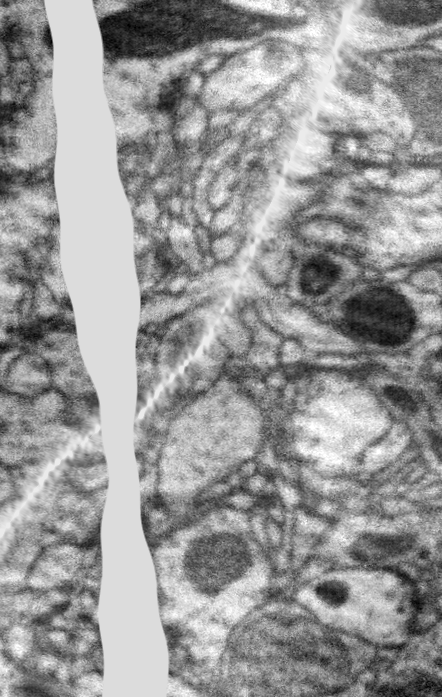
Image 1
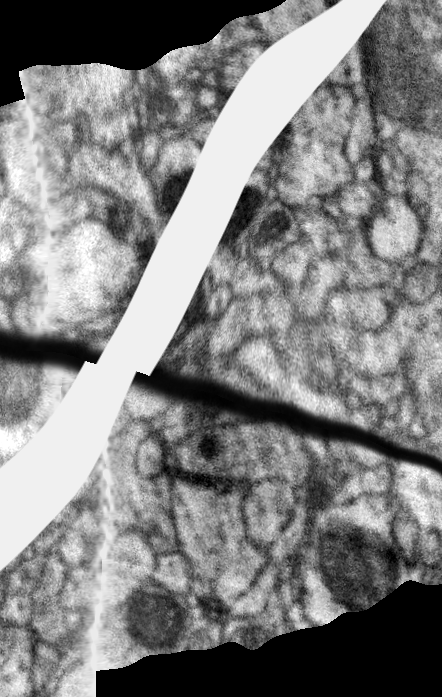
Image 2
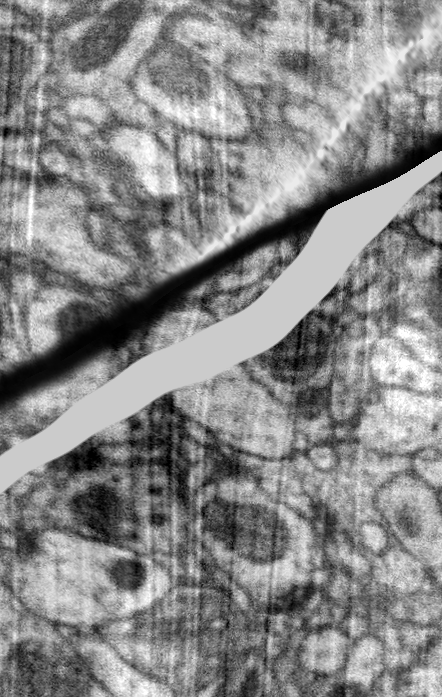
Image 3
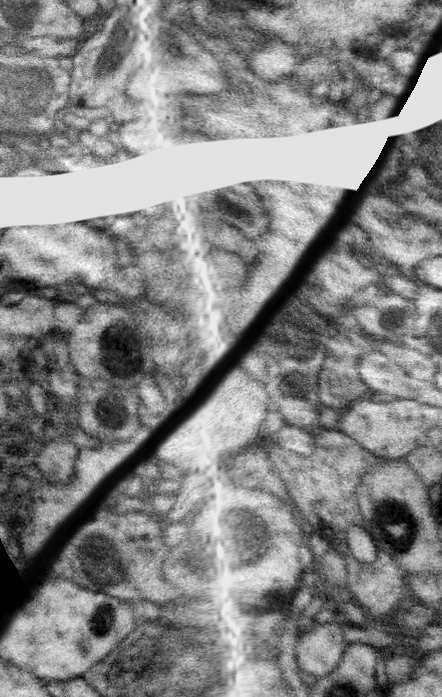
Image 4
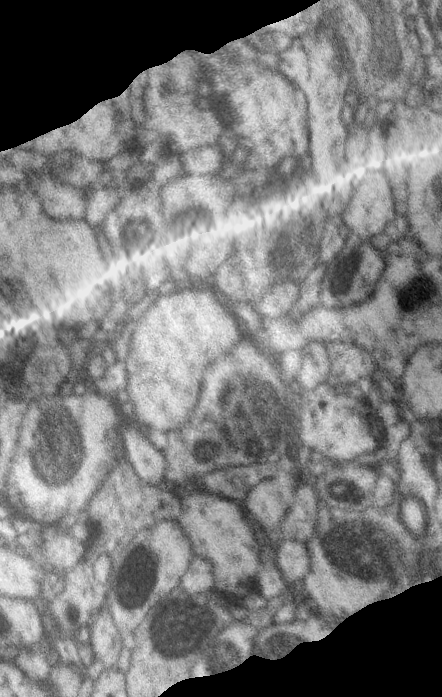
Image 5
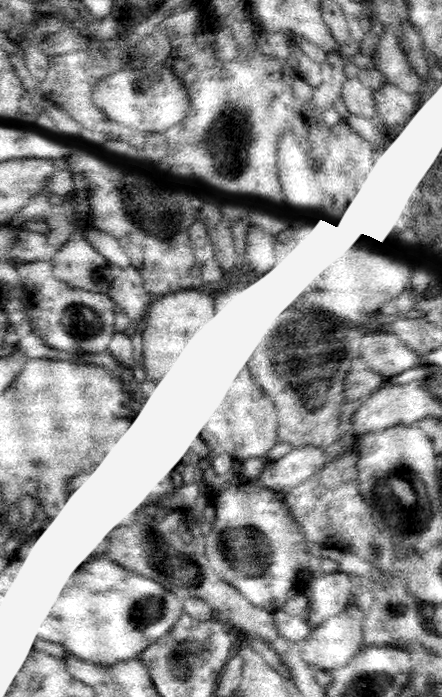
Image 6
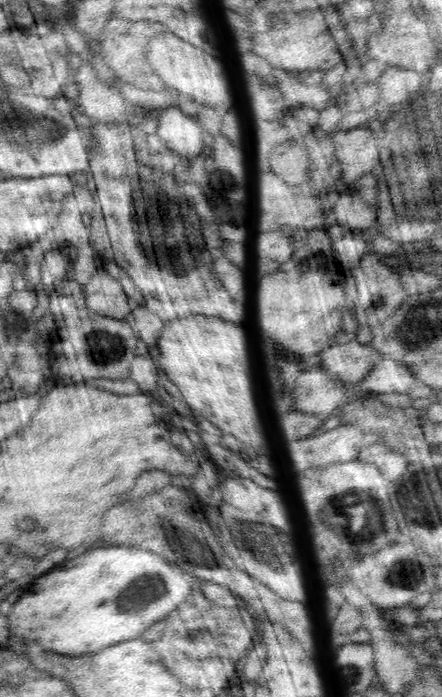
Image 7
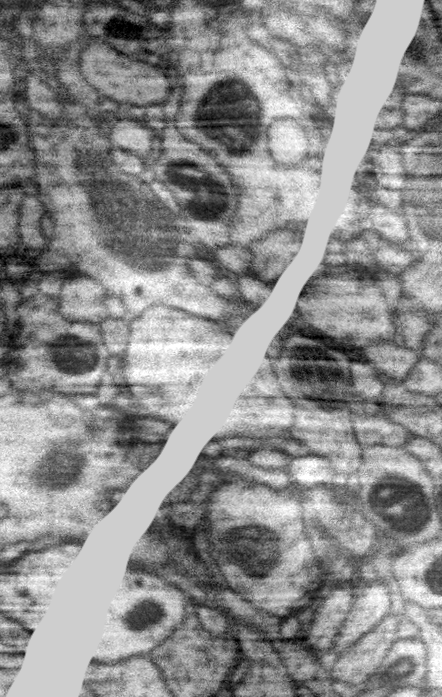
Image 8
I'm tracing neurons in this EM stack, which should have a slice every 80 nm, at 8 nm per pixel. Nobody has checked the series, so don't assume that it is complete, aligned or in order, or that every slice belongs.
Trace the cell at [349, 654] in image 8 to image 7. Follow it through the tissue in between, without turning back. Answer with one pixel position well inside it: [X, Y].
[348, 620]

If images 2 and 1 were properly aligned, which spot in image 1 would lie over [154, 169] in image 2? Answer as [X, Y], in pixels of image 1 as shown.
[418, 341]

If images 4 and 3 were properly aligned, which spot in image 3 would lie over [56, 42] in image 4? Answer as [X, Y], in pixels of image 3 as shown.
[28, 12]

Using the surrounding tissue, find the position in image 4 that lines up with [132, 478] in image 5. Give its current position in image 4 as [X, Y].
[292, 460]

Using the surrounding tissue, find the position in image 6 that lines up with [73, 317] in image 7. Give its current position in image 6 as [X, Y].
[48, 287]

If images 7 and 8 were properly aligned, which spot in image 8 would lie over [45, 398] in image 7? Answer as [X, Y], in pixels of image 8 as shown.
[5, 397]

